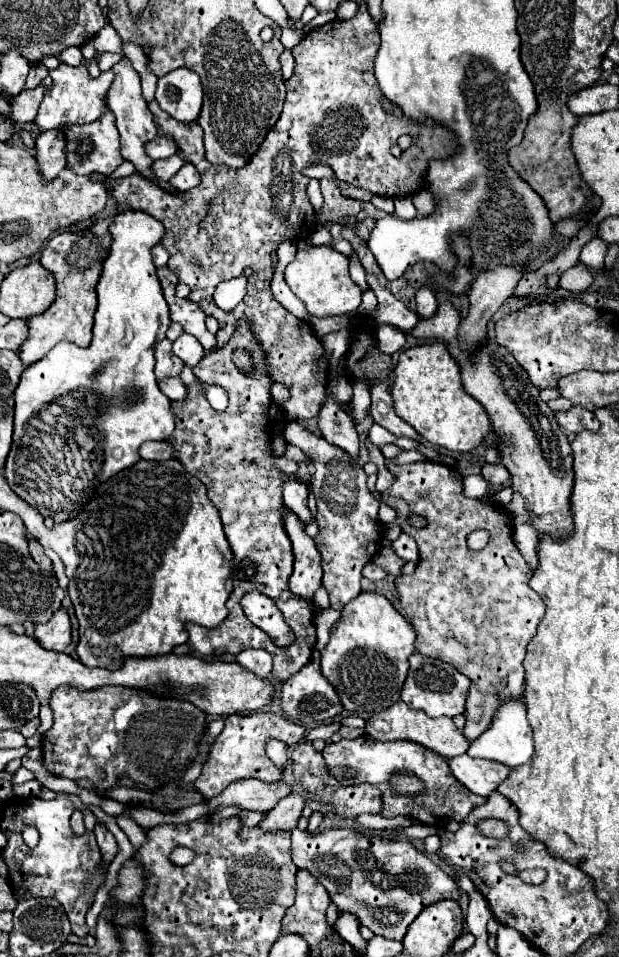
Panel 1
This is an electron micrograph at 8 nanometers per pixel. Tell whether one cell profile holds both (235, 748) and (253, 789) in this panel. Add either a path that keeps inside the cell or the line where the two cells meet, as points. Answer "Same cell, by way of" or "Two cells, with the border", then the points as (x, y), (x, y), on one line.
Two cells, with the border (207, 799), (213, 798), (214, 796), (219, 796), (230, 784), (236, 783), (238, 780), (255, 778), (264, 782), (274, 783), (284, 779)

